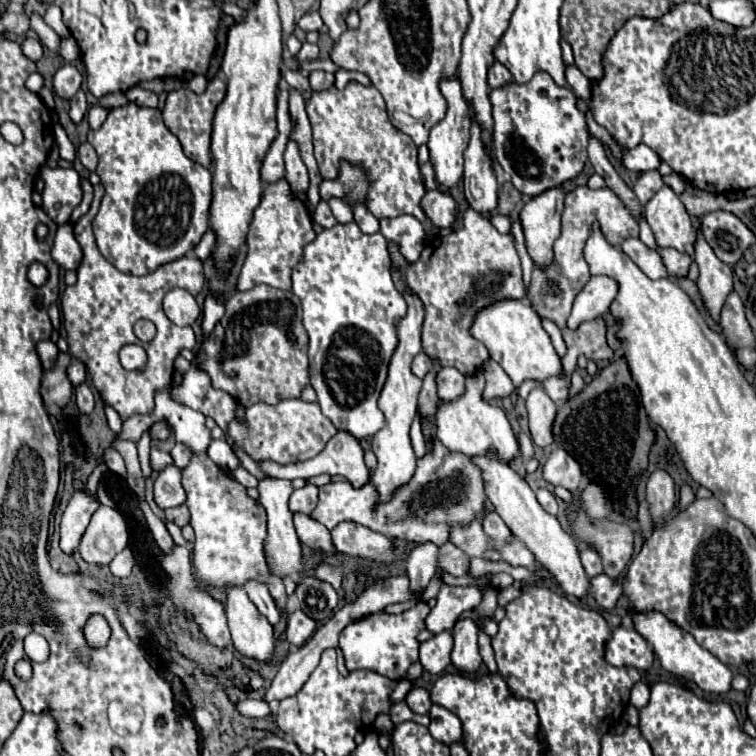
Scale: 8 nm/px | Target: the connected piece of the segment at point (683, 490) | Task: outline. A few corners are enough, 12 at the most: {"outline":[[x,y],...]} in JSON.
{"outline":[[691,486],[679,488],[679,508],[687,508],[695,500]]}

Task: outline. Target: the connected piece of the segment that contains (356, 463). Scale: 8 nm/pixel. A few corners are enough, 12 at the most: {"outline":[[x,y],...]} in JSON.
{"outline":[[339,430],[321,454],[281,466],[259,460],[273,478],[341,474],[355,488],[369,480],[363,448]]}

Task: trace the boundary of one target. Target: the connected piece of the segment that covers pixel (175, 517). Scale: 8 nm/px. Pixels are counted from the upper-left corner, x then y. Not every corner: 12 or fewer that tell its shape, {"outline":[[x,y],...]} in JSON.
{"outline":[[181,504],[165,512],[165,520],[177,526],[189,524],[189,510]]}

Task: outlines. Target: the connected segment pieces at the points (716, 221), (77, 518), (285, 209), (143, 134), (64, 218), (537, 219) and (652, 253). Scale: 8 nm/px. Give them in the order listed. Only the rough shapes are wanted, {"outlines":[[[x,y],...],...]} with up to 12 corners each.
{"outlines":[[[725,210],[707,212],[701,232],[715,256],[733,266],[753,242]],[[87,488],[75,490],[61,520],[61,548],[73,552],[101,506]],[[285,178],[265,184],[237,290],[291,290],[315,240]],[[161,110],[89,132],[105,188],[93,232],[121,272],[191,254],[213,174]],[[47,168],[43,210],[65,224],[81,204],[75,168]],[[549,188],[519,214],[527,250],[551,262],[561,232],[565,190]],[[627,238],[623,250],[651,280],[667,278],[657,250],[639,238]]]}

